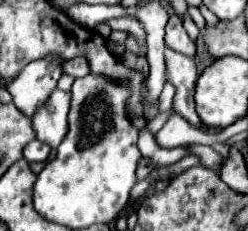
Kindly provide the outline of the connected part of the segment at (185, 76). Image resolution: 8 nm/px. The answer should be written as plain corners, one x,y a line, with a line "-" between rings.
166,47
166,81
176,87
172,109
176,115
184,117
192,127
202,127
202,119
198,117
192,103
196,77
196,61

